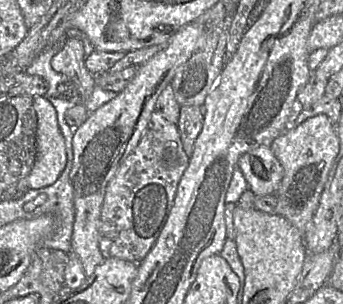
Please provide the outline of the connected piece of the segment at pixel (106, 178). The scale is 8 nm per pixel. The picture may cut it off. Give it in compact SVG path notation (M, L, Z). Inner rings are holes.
M196 22L179 29L160 52L138 66L135 77L123 91L90 113L85 122L75 129L72 140L73 163L69 174L74 190L75 212L70 254L79 258L86 276L91 276L105 259L99 248L98 227L107 185L123 161L138 145L155 111L157 98L172 82L177 69L198 48L203 34L204 28Z

